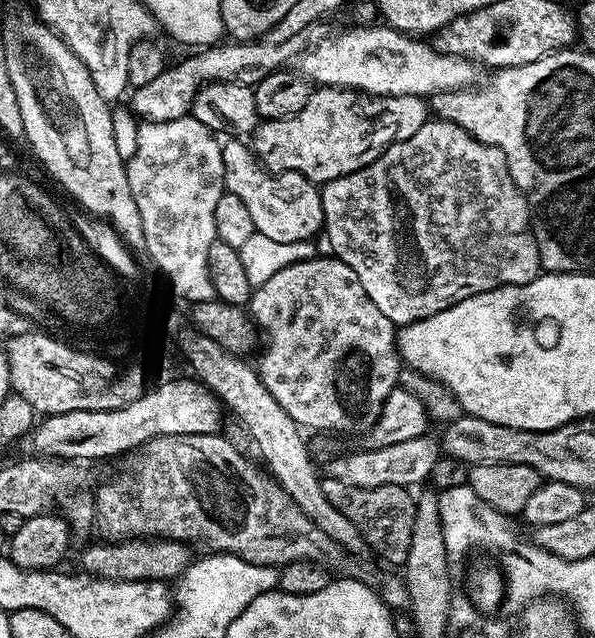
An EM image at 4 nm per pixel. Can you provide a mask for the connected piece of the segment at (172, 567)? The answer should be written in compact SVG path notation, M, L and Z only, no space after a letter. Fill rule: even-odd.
M131 538L128 542L108 542L95 540L92 546L87 546L80 556L79 562L84 571L97 578L105 578L109 581L161 581L170 583L178 579L179 575L191 565L193 555L192 547L185 542L178 542L172 538Z

